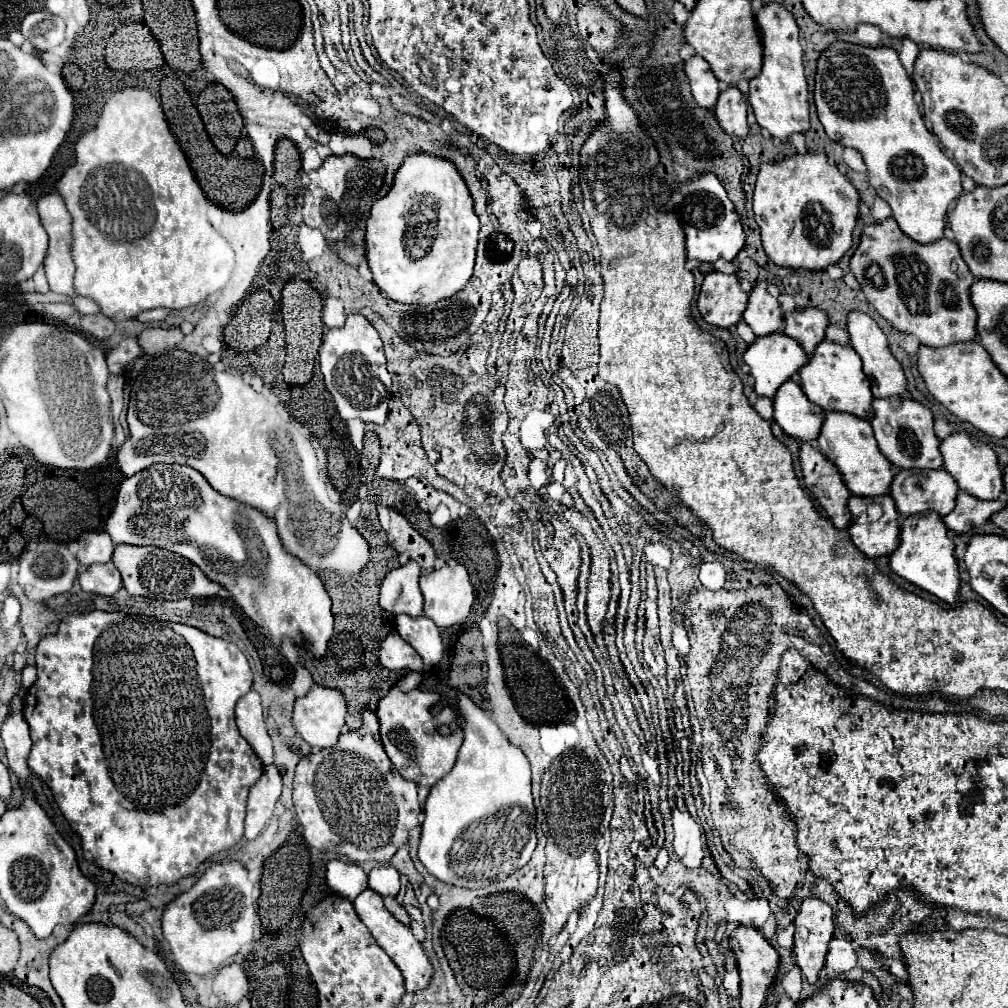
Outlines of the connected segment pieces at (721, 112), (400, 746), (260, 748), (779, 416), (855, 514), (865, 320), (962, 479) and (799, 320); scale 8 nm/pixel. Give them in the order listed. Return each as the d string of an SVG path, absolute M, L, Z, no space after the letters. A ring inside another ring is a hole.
M728 86L720 92L718 102L714 106L714 114L718 124L730 134L744 138L748 136L748 124L746 124L746 100L742 92L736 86Z
M390 690L378 702L378 718L380 718L380 734L384 742L384 750L392 760L394 768L406 778L414 780L420 786L434 786L442 776L446 776L458 756L462 746L462 730L452 732L450 736L442 736L436 726L434 706L440 702L440 694L410 690L398 692Z
M256 690L244 694L236 704L236 724L240 734L248 740L252 750L264 764L272 762L272 740L266 734L262 718L262 702Z
M784 382L780 386L780 392L776 392L776 396L772 398L772 402L774 420L784 430L784 434L806 442L818 436L824 410L806 398L798 382Z
M884 494L878 498L862 498L862 496L850 496L848 498L848 510L852 514L852 522L848 526L850 538L854 546L868 558L888 556L898 546L898 512L894 506L894 500ZM876 502L882 504L884 514L876 522L866 520L866 504Z
M852 310L846 316L846 330L850 334L850 346L862 358L864 374L872 380L872 384L876 384L876 386L872 386L874 388L874 392L872 392L874 398L886 398L886 396L900 396L900 394L904 394L904 390L906 390L904 372L902 372L900 364L896 362L896 358L890 354L886 336L878 328L878 324L868 314L858 312L858 310Z
M958 432L958 434L950 434L940 442L940 454L944 458L944 470L948 474L952 474L952 478L958 482L960 490L978 496L982 500L994 500L1000 498L1004 486L1002 486L1002 470L998 468L998 458L994 454L994 450L984 444L984 442L976 442L972 440L968 434Z
M818 308L792 310L784 314L784 334L794 338L808 356L812 356L816 344L824 340L826 326L828 316Z

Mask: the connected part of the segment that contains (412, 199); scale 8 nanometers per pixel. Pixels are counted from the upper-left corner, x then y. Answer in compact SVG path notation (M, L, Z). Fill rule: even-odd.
M410 152L394 174L386 196L378 198L366 222L366 258L376 286L388 298L402 304L432 304L460 292L472 276L476 260L480 218L474 212L470 190L458 168L446 158L426 152Z

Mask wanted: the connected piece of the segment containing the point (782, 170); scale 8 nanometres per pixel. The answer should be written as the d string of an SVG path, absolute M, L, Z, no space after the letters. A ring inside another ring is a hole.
M824 152L794 154L782 162L762 164L754 188L754 214L756 224L762 230L762 246L768 258L784 268L824 270L828 264L836 264L852 246L852 230L858 218L858 192L846 176L828 162Z

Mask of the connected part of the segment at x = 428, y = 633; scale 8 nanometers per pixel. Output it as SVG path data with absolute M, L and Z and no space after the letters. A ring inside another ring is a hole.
M400 614L396 616L396 630L422 656L426 670L430 670L440 662L444 652L440 630L428 616L412 618L412 616Z

